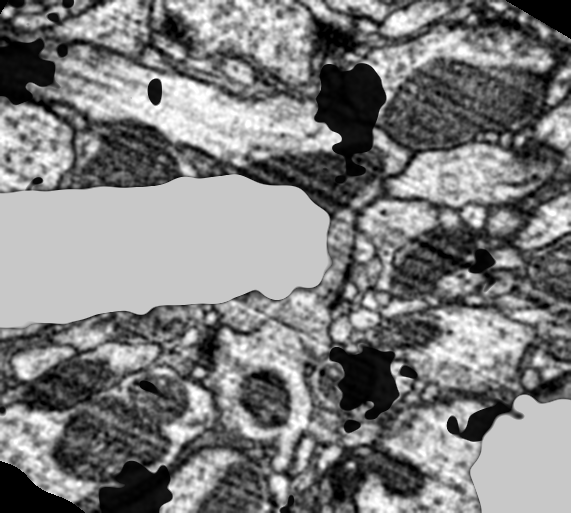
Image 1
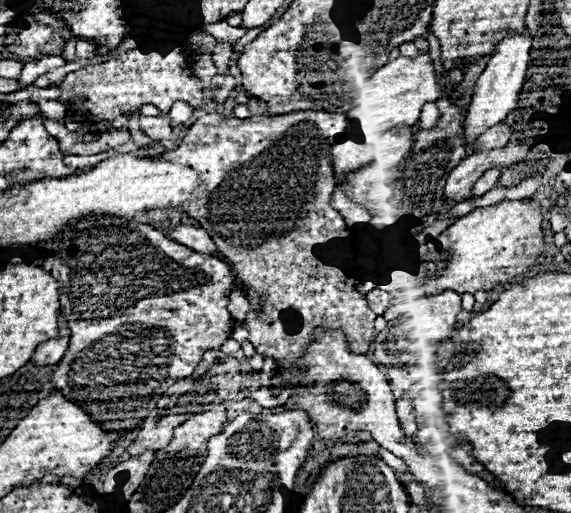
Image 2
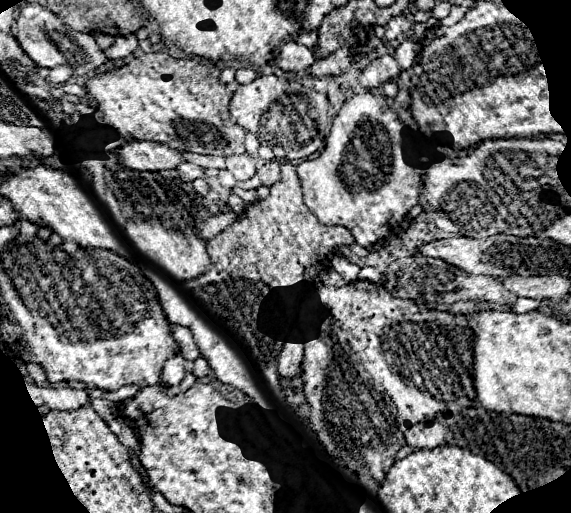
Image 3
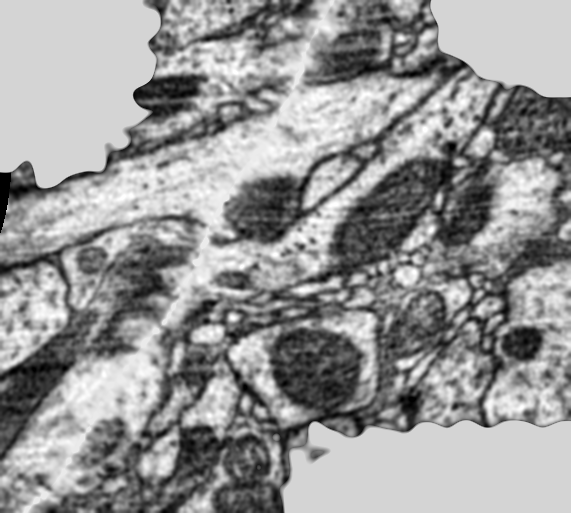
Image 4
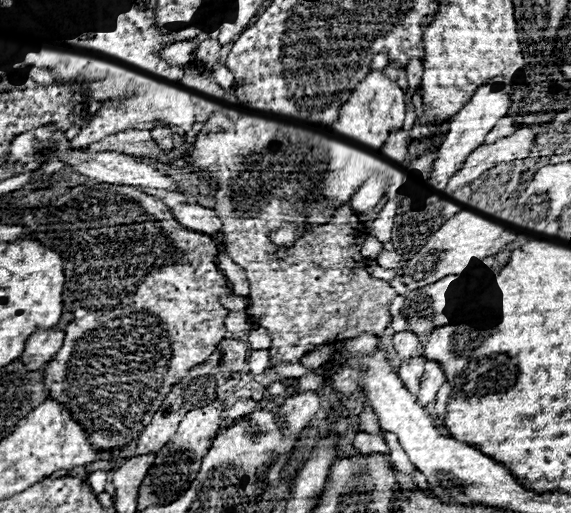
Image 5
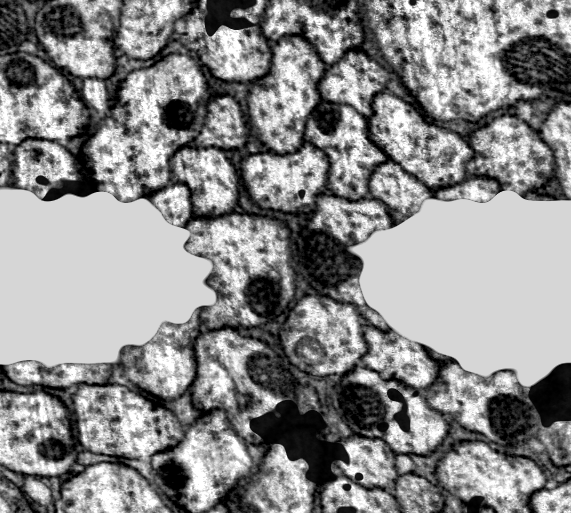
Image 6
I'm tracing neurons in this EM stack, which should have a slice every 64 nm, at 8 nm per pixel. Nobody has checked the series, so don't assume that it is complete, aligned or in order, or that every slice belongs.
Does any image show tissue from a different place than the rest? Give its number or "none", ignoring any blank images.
6

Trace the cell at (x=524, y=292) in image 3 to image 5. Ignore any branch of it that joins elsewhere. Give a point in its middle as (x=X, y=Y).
(x=127, y=480)

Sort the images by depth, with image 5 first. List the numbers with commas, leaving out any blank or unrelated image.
5, 2, 1, 3, 4

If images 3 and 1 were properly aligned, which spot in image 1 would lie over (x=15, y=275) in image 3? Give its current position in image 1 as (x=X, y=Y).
(x=516, y=87)

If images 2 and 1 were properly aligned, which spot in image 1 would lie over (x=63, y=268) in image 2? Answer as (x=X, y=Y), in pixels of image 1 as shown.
(x=90, y=143)

